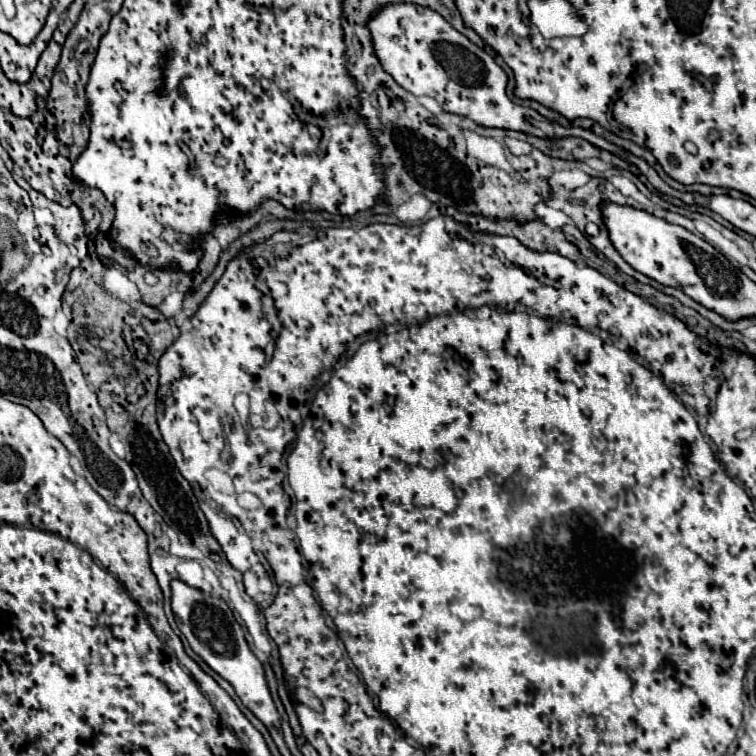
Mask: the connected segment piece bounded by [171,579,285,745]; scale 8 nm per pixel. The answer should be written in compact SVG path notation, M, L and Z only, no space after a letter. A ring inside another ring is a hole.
M181 579L171 581L171 593L173 593L171 595L173 613L177 615L179 629L187 637L191 649L215 673L219 673L225 681L229 681L233 685L241 703L245 707L249 707L265 723L273 741L277 745L285 743L283 733L281 733L281 719L279 719L279 713L277 713L275 703L271 699L271 693L269 693L269 687L267 687L267 681L265 681L263 665L253 655L253 651L249 649L249 645L245 641L245 633L243 633L241 625L237 623L237 619L233 617L231 607L221 597L213 597L213 595L201 591L201 589L195 589L195 587L183 583Z

